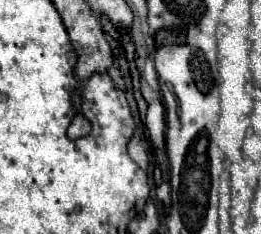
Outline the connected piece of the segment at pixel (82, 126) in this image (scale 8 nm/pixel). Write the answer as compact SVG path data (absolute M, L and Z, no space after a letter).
M75 116L73 122L71 122L71 126L67 128L67 136L71 140L77 140L81 136L87 136L89 132L91 132L91 122L85 116Z

